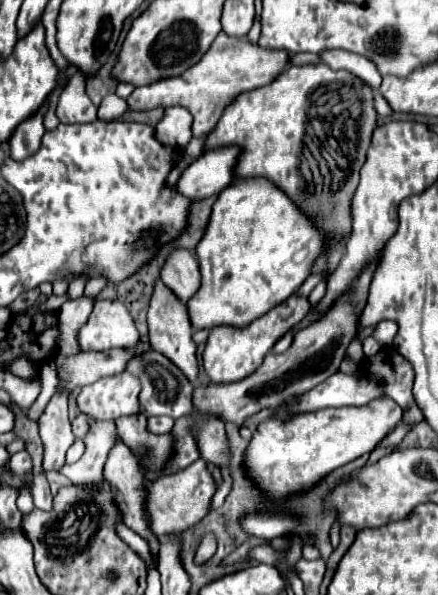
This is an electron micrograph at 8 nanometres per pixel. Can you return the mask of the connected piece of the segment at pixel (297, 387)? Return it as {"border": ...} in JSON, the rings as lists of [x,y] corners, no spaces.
{"border":[[[373,259],[371,263],[367,263],[361,273],[357,275],[357,279],[353,279],[351,287],[347,293],[343,293],[333,305],[331,309],[327,309],[327,313],[317,319],[315,323],[307,325],[305,329],[299,329],[295,333],[293,345],[281,353],[281,355],[273,355],[269,353],[263,361],[263,365],[249,377],[241,379],[241,383],[227,383],[227,385],[207,385],[195,387],[193,393],[193,403],[199,411],[203,413],[215,413],[219,415],[223,421],[233,421],[235,425],[241,425],[245,417],[265,409],[265,407],[275,407],[285,403],[287,399],[293,399],[297,395],[303,395],[305,391],[313,389],[315,385],[319,385],[321,381],[325,381],[329,375],[339,371],[339,365],[345,357],[345,349],[347,345],[355,339],[357,335],[357,325],[359,325],[359,315],[367,303],[369,297],[369,285],[371,279],[375,275],[375,269],[379,265],[379,259]]]}

